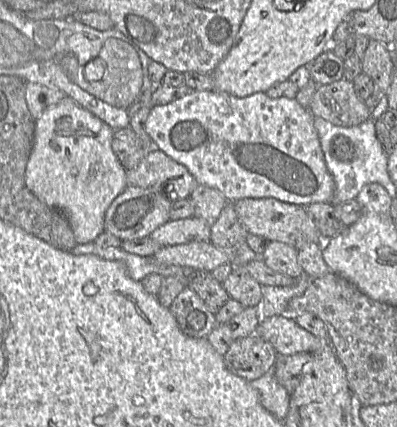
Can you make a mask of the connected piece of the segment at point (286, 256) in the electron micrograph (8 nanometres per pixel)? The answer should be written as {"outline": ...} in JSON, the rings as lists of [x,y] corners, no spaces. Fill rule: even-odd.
{"outline":[[[269,241],[261,259],[272,270],[293,278],[304,272],[298,263],[297,249],[279,241]]]}

